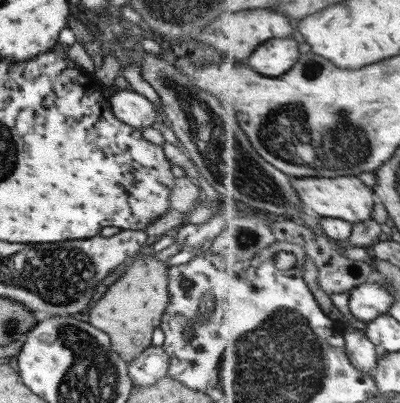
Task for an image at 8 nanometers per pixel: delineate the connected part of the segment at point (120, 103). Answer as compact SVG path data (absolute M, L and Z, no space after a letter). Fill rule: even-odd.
M117 90L107 100L115 118L139 131L149 128L151 123L163 122L163 116L154 111L154 105L134 90Z

